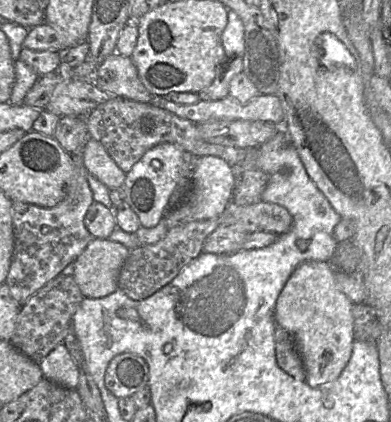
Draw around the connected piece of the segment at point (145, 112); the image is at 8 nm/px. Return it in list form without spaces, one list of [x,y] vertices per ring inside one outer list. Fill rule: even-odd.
[[[112,97],[100,104],[85,117],[88,137],[99,141],[115,163],[126,174],[152,147],[161,143],[175,144],[184,152],[196,157],[214,155],[224,159],[231,167],[239,165],[247,156],[249,148],[213,144],[203,140],[197,124],[151,103]]]

